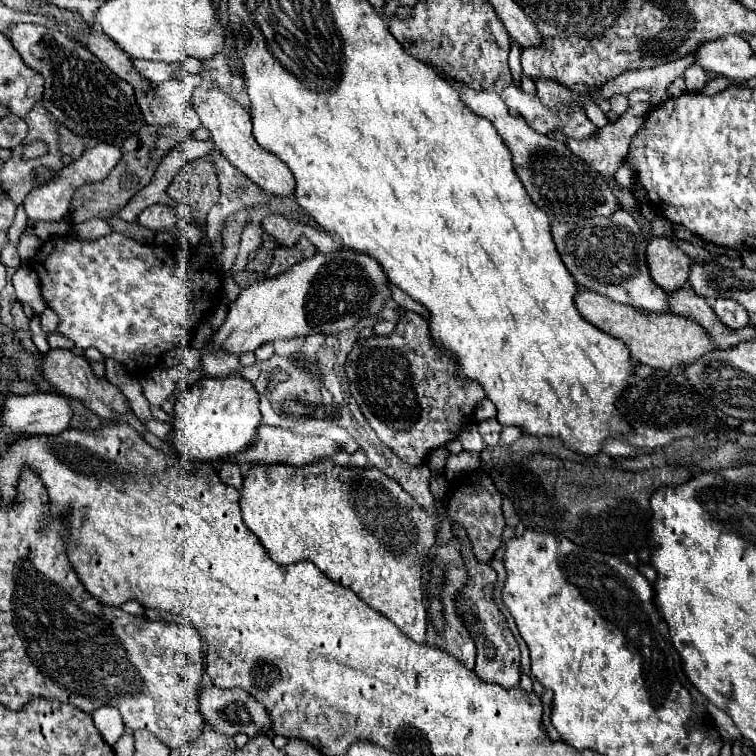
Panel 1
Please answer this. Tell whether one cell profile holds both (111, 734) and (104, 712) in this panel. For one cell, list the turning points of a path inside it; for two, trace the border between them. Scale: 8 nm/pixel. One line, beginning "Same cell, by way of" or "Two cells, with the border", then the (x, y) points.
Same cell, by way of (113, 723)

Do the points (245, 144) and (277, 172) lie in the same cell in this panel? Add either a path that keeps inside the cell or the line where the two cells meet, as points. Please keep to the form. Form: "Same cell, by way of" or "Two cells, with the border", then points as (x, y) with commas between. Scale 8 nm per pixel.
Same cell, by way of (247, 164)

